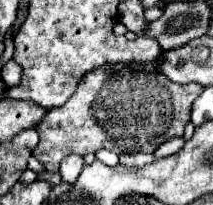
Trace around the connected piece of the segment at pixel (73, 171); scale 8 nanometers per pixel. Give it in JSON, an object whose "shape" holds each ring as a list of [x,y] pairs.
{"shape":[[[78,155],[66,157],[66,159],[60,163],[60,175],[62,175],[62,181],[64,181],[64,183],[74,183],[74,181],[78,179],[78,175],[80,175],[82,165],[84,165],[82,157],[78,157]]]}

